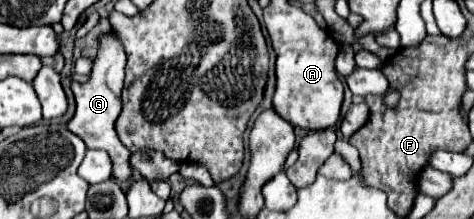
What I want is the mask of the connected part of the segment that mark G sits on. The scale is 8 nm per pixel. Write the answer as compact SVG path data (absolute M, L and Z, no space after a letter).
M109 33L107 37L103 37L99 55L93 63L93 71L87 83L75 83L71 85L75 101L77 101L77 111L75 117L67 123L67 127L79 135L87 149L101 149L107 151L113 163L113 177L117 181L129 181L133 175L133 169L129 165L129 157L131 151L125 149L125 145L119 141L117 131L115 131L115 121L121 113L121 89L123 89L123 77L125 77L125 51L121 47L121 43L117 41L117 37L113 33Z

